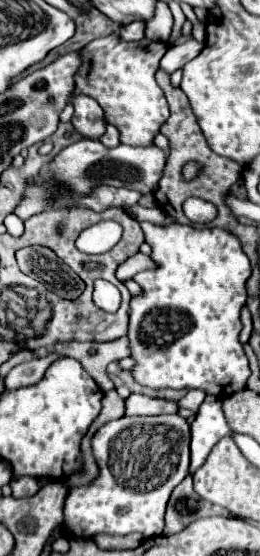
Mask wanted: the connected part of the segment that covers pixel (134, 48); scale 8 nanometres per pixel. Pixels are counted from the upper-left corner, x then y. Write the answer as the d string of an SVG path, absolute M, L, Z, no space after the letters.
M118 34L96 38L80 50L82 64L74 76L72 96L86 94L94 98L104 110L106 122L118 128L122 144L152 145L170 115L166 98L154 80L154 72L166 50L168 46L164 42L146 38L140 42L120 40Z

